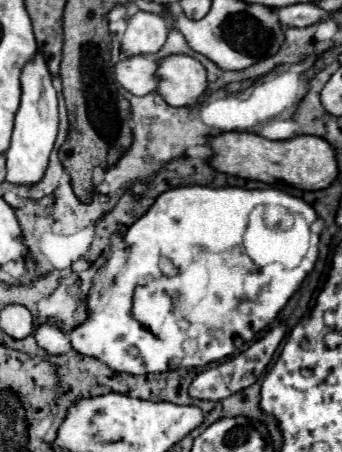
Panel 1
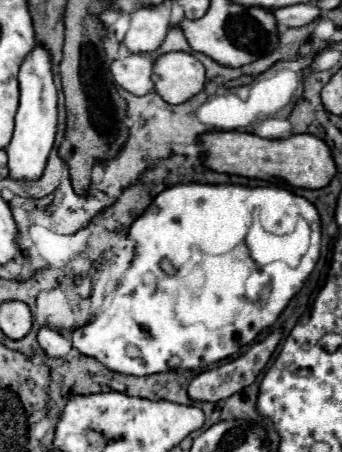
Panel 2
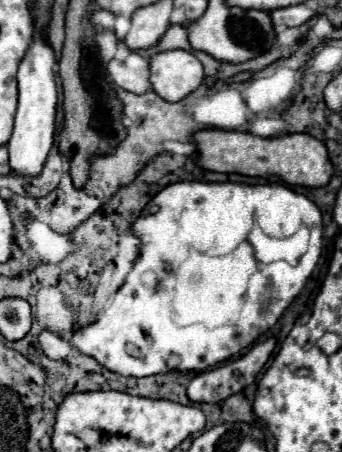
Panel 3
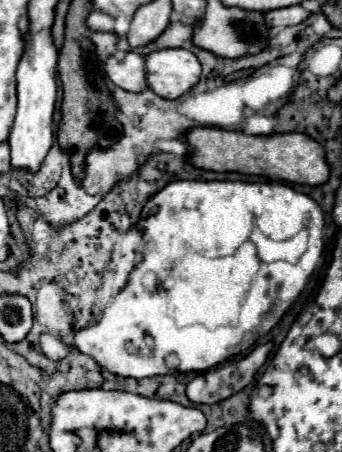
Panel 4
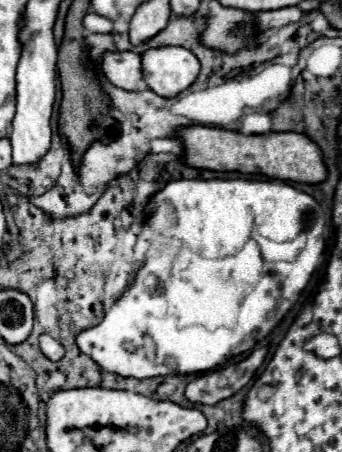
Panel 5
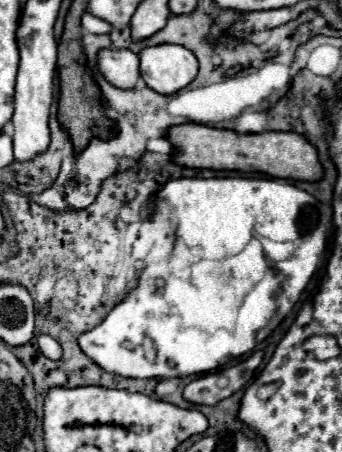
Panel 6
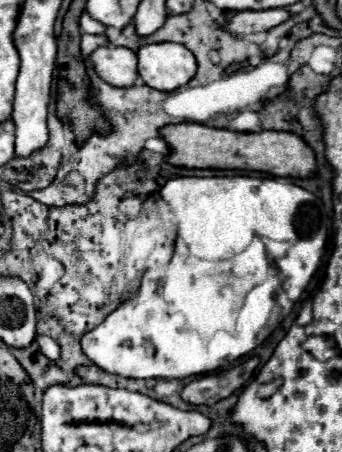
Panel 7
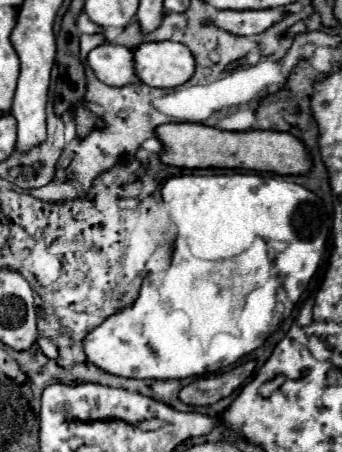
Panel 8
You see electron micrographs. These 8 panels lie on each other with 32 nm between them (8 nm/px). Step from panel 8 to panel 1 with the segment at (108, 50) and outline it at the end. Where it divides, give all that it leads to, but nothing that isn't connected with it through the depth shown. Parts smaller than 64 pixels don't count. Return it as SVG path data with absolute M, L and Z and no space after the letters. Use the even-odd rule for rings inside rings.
M128 56L114 66L114 76L124 90L132 92L134 96L146 96L158 86L156 68L158 60L154 56Z

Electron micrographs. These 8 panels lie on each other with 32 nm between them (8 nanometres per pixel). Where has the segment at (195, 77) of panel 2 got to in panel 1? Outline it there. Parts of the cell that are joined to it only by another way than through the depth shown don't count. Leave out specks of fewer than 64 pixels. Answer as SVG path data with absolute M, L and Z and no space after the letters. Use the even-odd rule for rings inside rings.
M172 54L158 62L158 94L172 106L190 106L204 94L206 68L192 56Z

